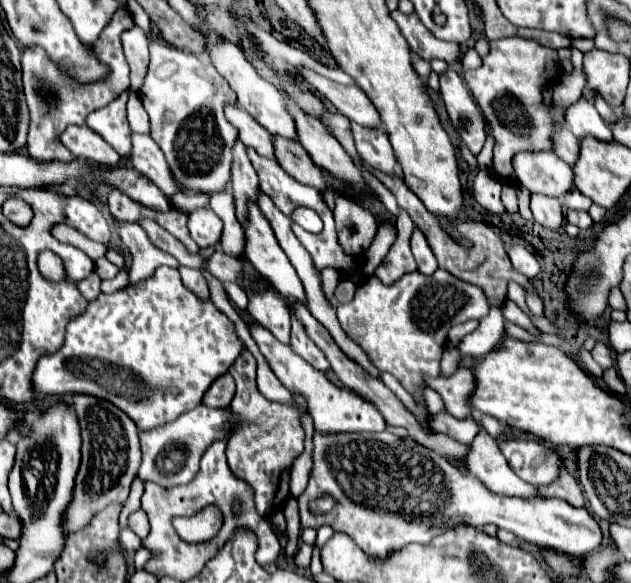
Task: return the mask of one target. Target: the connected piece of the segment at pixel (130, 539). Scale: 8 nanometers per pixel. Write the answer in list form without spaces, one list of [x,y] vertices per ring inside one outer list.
[[[129,527],[121,531],[121,543],[123,543],[123,550],[127,553],[136,552],[142,545],[141,539]]]

